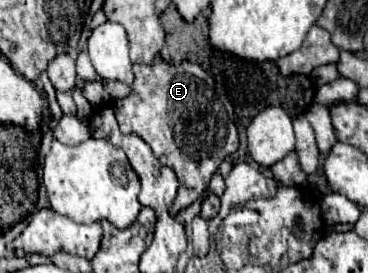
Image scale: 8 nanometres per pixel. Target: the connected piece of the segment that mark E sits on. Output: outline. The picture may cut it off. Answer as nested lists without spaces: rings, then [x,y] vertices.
[[[158,56],[148,66],[134,64],[132,70],[136,76],[132,92],[114,102],[114,114],[124,134],[138,134],[152,148],[154,156],[176,172],[178,196],[170,206],[170,216],[176,216],[206,192],[210,176],[226,156],[224,150],[238,150],[238,134],[236,146],[226,146],[228,130],[234,126],[234,110],[228,98],[218,96],[214,78],[198,64],[182,62],[172,66]]]

